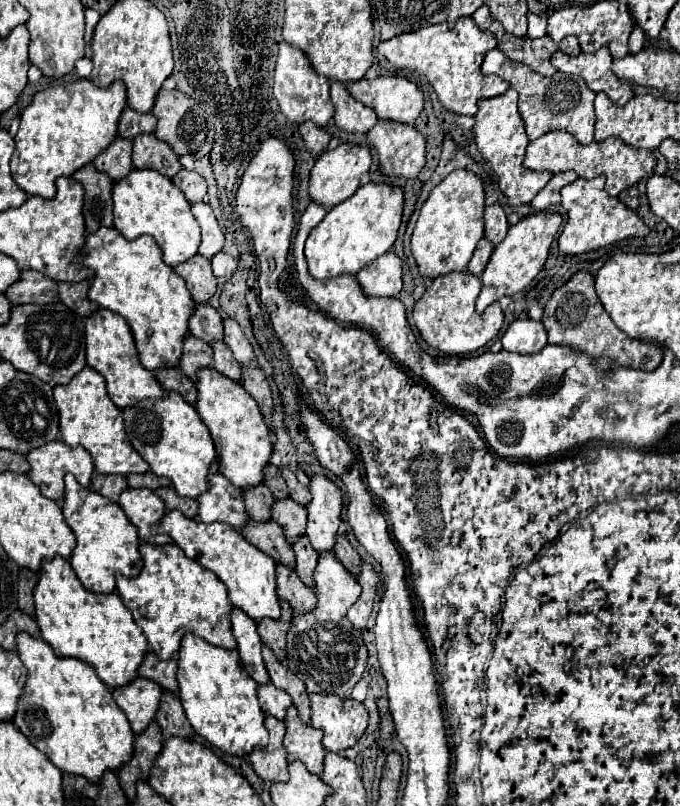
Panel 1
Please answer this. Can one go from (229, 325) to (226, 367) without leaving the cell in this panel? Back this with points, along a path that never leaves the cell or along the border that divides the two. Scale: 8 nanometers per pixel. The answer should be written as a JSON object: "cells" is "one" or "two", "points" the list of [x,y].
{"cells":"two","points":[[223,341],[231,350],[235,361],[238,361],[239,365],[241,365]]}

